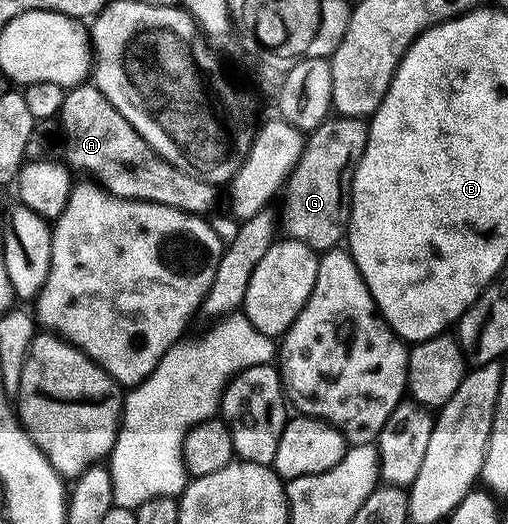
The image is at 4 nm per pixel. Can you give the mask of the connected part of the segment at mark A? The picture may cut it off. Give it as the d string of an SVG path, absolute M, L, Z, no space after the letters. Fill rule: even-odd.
M93 83L73 86L67 92L56 118L57 128L66 136L65 164L75 174L87 173L106 192L129 201L151 201L195 215L209 214L214 205L215 186L188 175L168 163L112 107L112 103ZM78 172L78 173L77 173Z

